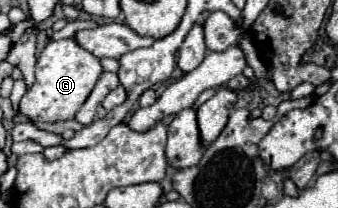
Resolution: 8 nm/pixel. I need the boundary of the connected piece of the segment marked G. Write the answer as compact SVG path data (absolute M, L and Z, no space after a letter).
M74 37L50 41L36 61L36 83L26 91L20 103L20 113L30 117L32 121L74 119L76 111L84 105L102 73L104 69L100 65L100 59L82 49Z

